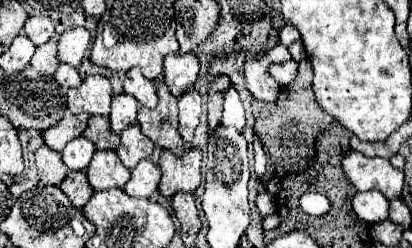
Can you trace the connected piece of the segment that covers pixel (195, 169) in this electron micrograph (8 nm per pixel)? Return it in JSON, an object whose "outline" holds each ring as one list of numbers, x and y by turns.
{"outline":[[197,147,185,151,179,159,171,155,171,151,163,151,159,159,161,169,159,193,163,197,173,197,177,191,195,193,201,181,199,167,201,167,201,151]]}

